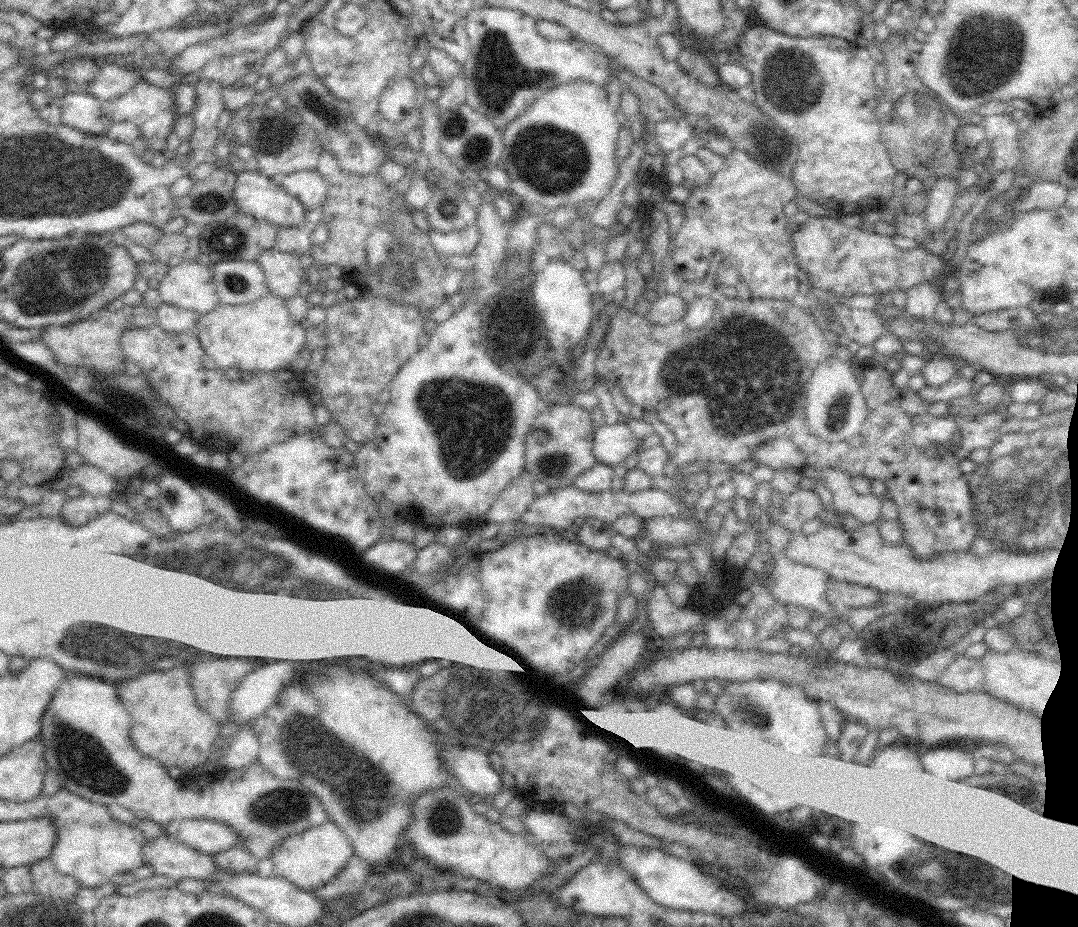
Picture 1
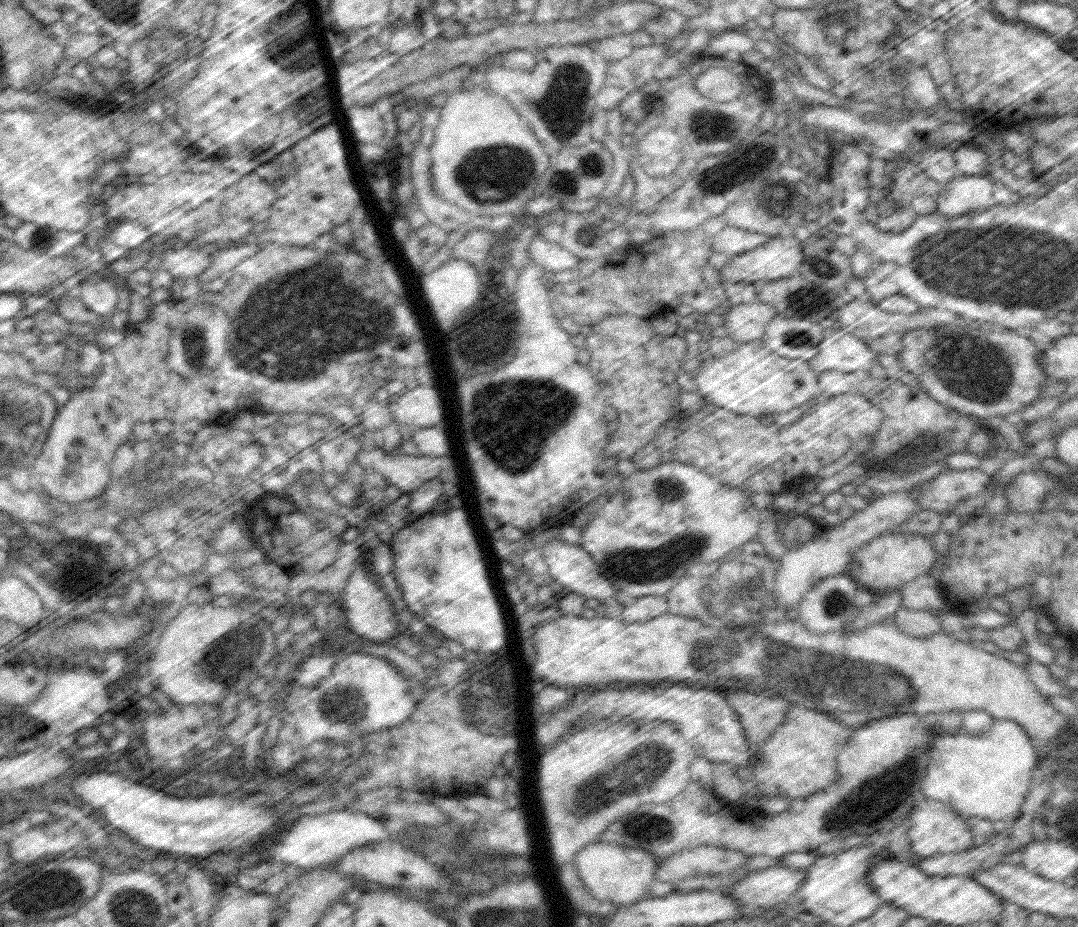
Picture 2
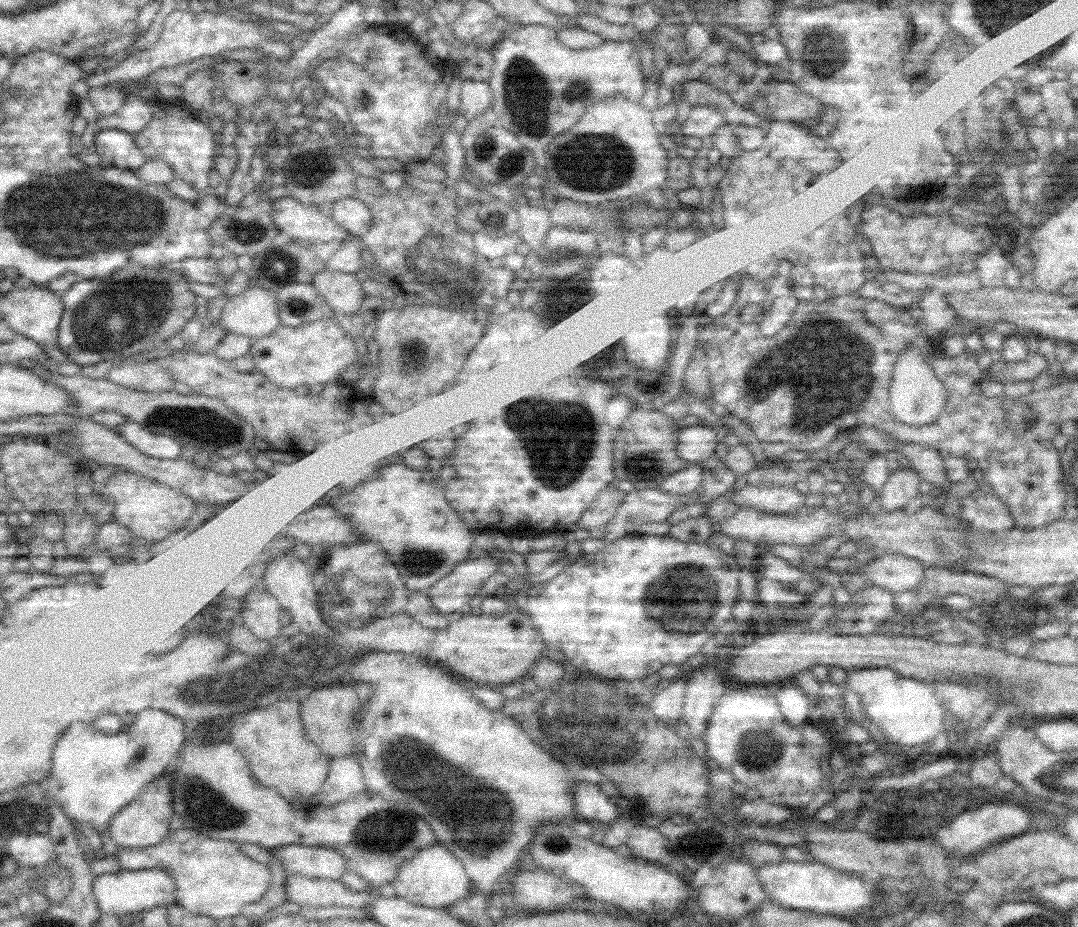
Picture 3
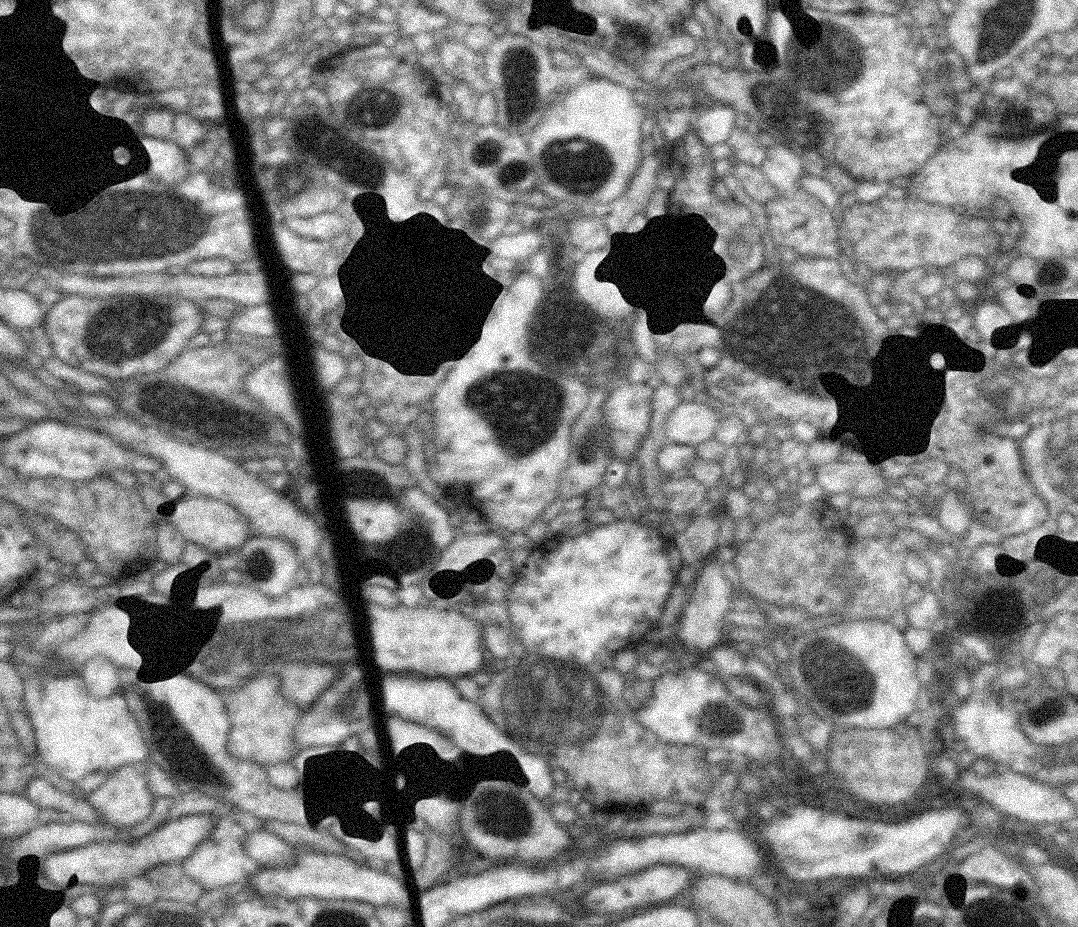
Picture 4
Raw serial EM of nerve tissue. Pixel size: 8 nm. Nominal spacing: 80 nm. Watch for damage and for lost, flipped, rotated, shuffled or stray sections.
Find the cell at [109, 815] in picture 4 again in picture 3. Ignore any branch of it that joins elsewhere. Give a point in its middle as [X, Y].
[144, 823]

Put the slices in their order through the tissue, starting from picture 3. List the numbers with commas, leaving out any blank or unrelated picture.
3, 1, 2, 4

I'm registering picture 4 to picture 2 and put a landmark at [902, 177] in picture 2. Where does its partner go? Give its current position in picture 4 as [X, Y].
[222, 143]

